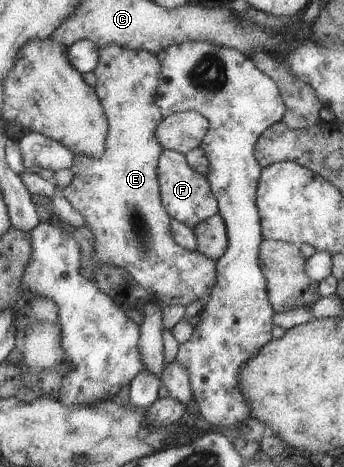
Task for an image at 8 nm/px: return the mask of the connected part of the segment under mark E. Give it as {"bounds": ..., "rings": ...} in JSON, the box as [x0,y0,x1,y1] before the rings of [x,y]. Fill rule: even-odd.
{"bounds":[62,43,217,307],"rings":[[[109,43],[99,48],[98,62],[92,72],[95,77],[93,88],[98,93],[109,124],[109,132],[104,141],[106,150],[101,159],[74,155],[74,163],[69,168],[73,178],[62,188],[62,196],[84,218],[86,227],[92,232],[94,258],[97,261],[103,258],[103,262],[122,268],[160,306],[181,304],[185,307],[195,300],[199,300],[204,306],[210,300],[217,280],[217,265],[202,253],[185,250],[174,241],[170,231],[171,218],[163,208],[161,189],[157,183],[157,158],[163,148],[154,131],[164,115],[154,101],[160,78],[158,57],[145,49],[128,49]]]}

